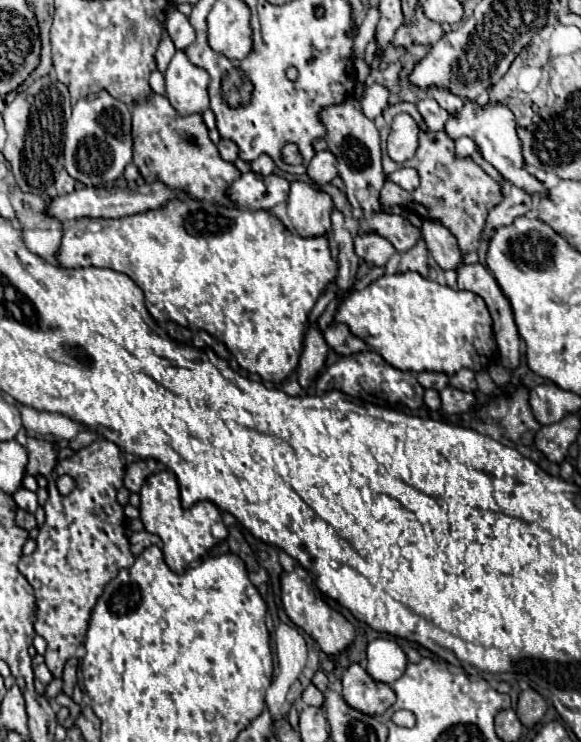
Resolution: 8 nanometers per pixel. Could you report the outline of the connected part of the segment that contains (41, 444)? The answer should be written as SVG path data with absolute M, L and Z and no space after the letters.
M28 438L28 444L24 446L28 452L28 464L26 464L26 474L30 476L50 476L52 468L56 466L56 450L52 448L50 442L38 440L38 438Z

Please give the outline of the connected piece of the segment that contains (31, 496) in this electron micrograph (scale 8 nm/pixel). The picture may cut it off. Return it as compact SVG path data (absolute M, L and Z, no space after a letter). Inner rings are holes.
M20 488L20 490L16 490L14 494L12 494L12 498L14 498L14 502L16 502L16 506L18 508L22 508L22 510L26 510L26 512L36 512L36 508L38 508L38 500L36 500L36 494L34 492L30 492L30 490L26 490L26 488Z

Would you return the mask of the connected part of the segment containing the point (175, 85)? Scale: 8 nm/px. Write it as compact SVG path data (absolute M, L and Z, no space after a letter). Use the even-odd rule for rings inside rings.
M176 50L166 72L166 96L180 114L202 114L208 110L210 76L204 68L194 66L184 50Z

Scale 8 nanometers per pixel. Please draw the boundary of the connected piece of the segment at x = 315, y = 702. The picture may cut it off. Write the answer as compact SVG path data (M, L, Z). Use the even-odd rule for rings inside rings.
M310 684L310 686L302 692L302 700L304 700L308 706L322 706L322 704L324 704L324 696L322 696L322 692L320 692L314 684Z

